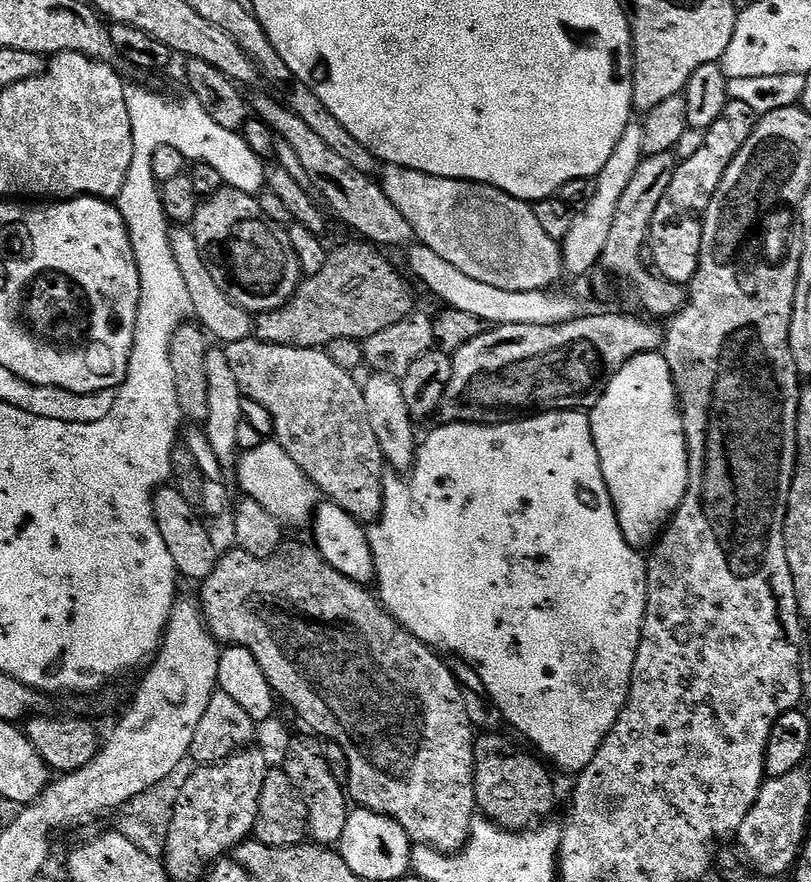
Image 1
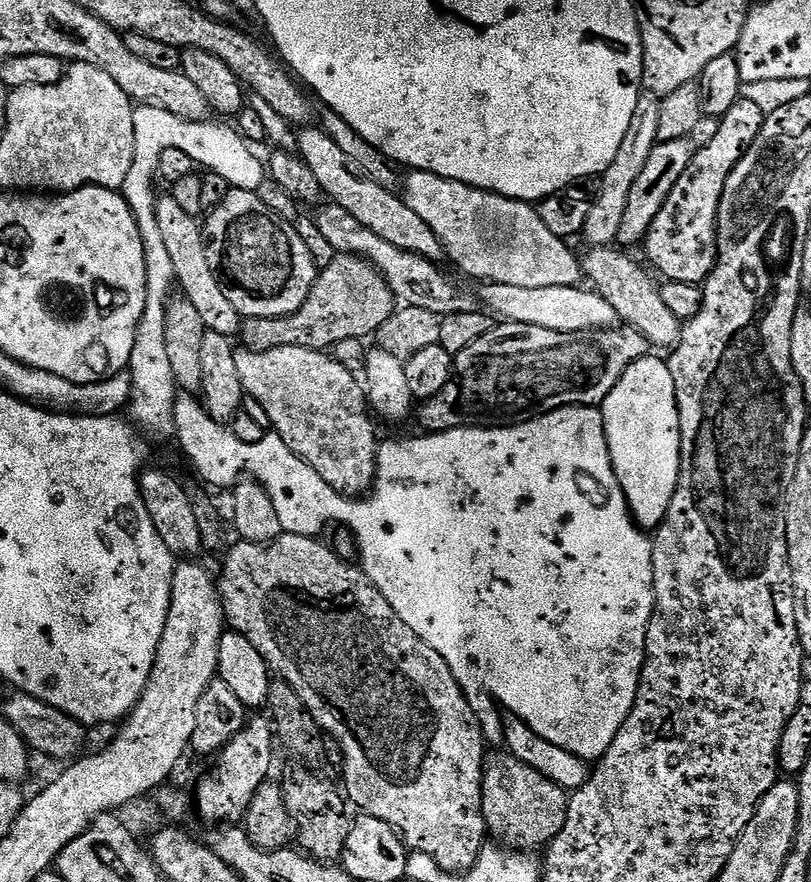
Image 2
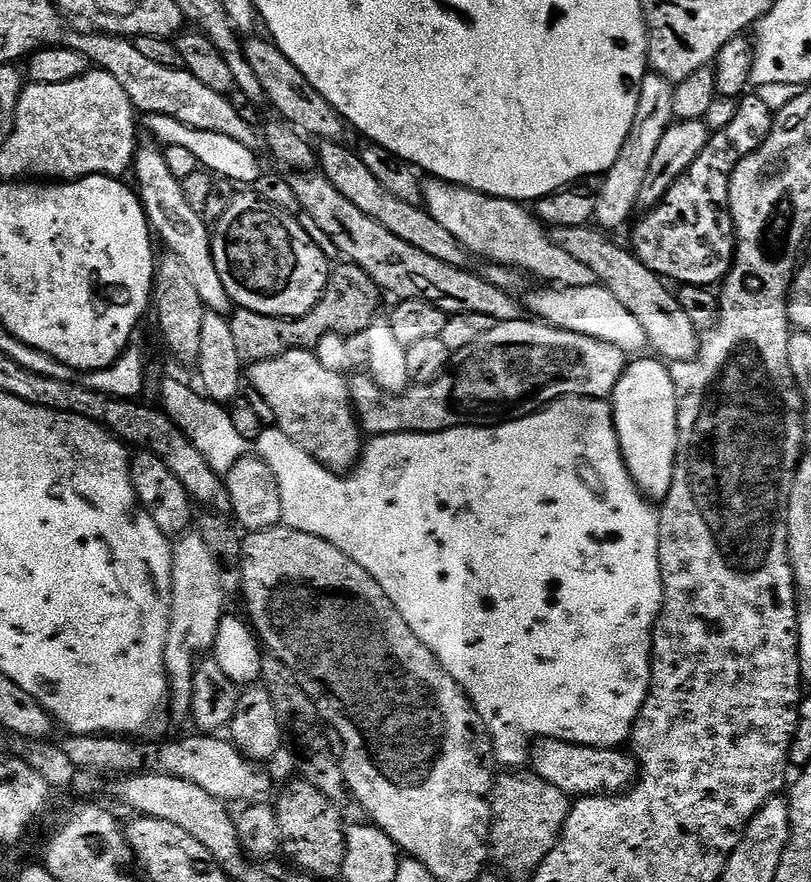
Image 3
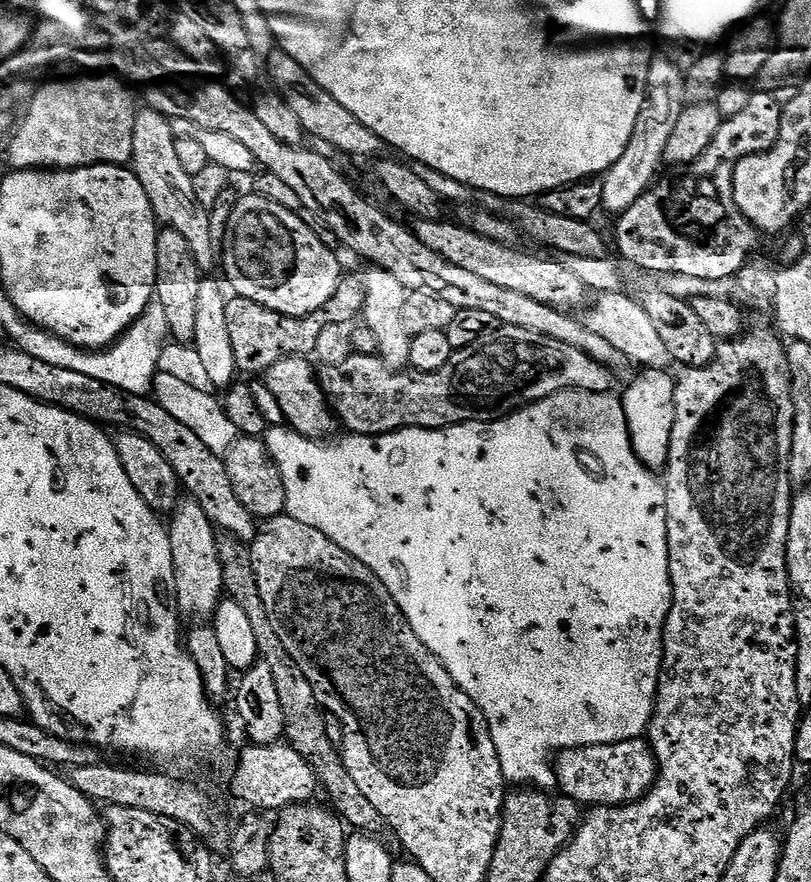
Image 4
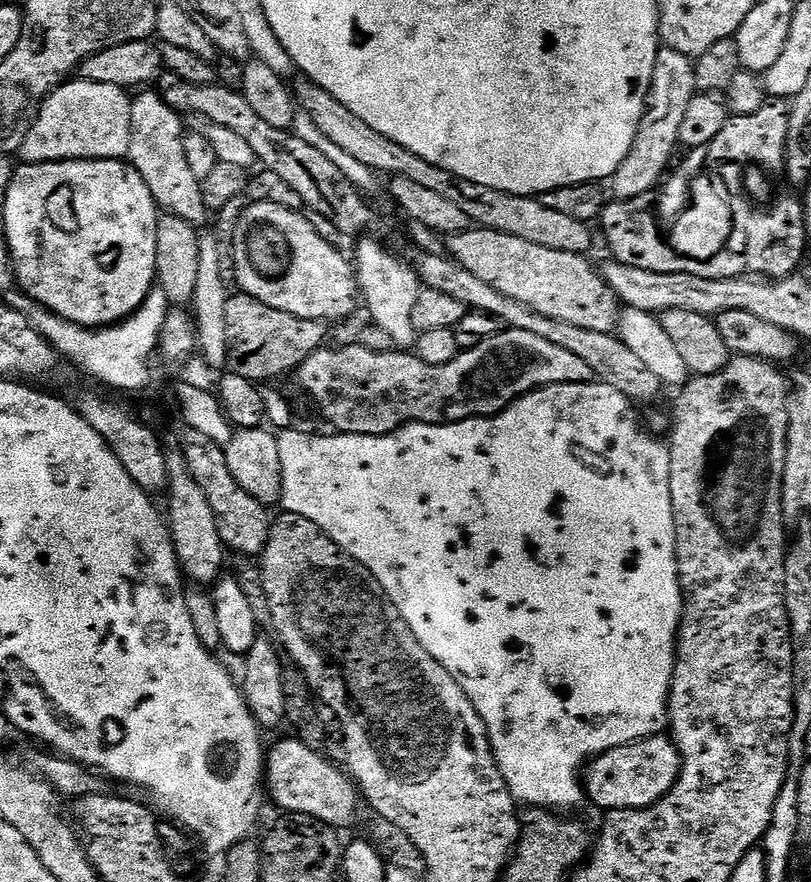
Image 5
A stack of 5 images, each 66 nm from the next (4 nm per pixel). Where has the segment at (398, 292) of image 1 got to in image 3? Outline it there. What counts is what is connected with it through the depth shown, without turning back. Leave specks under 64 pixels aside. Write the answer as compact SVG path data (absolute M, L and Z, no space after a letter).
M351 262L341 263L341 268L331 273L328 285L322 294L322 298L305 316L289 318L287 316L267 316L258 314L254 310L236 308L231 313L228 325L230 335L234 337L234 346L238 350L241 361L248 364L257 364L270 358L278 358L286 354L292 348L315 349L316 343L327 332L333 332L336 336L347 338L367 332L372 321L377 319L380 308L381 289L377 288L371 278Z

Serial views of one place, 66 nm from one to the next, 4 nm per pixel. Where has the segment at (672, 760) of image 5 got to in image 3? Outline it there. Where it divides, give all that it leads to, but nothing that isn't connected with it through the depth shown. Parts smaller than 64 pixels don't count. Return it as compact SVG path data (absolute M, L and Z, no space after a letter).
M537 739L530 748L530 768L550 786L558 786L570 798L623 794L635 785L642 769L631 751L619 747L591 748L565 740Z

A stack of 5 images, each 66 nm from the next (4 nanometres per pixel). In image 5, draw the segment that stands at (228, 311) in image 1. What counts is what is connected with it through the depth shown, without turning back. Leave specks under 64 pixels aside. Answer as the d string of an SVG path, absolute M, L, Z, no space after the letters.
M159 91L144 92L132 100L132 117L130 118L130 150L127 159L133 168L142 174L146 186L150 186L150 194L156 200L157 209L167 210L171 215L182 218L197 226L209 223L210 213L202 198L202 183L190 170L186 162L186 146L184 138L186 127L181 113L176 112Z

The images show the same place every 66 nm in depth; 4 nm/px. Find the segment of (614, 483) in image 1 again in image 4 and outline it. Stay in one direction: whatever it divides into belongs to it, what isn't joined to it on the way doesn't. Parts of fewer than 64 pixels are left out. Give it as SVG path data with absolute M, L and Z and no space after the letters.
M641 371L641 376L622 392L624 413L628 423L628 432L632 435L632 448L636 457L644 463L649 470L660 470L667 465L668 451L672 427L676 421L676 403L674 390L676 380L668 377L667 371Z

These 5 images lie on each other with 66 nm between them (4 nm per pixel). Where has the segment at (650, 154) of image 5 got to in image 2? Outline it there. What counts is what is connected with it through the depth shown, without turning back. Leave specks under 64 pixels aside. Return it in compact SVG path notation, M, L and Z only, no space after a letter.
M641 94L638 98L638 106L634 106L634 118L630 118L630 130L626 130L626 138L622 138L622 146L618 146L618 154L614 154L614 162L610 162L610 166L599 177L598 191L596 193L596 199L592 201L592 209L590 210L590 218L586 218L582 225L583 239L588 239L587 242L592 246L612 246L617 243L616 235L618 234L618 226L622 222L622 213L626 211L626 197L630 194L630 186L634 186L634 181L637 180L638 174L642 174L642 166L646 166L646 158L650 158L650 150L654 150L654 146L658 143L656 134L658 132L658 110L660 109L660 100L651 94Z

